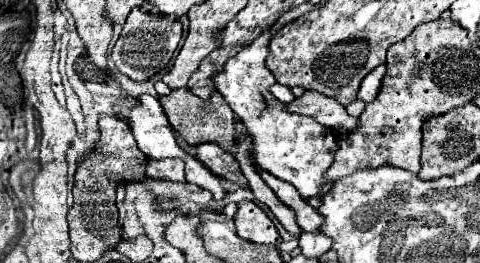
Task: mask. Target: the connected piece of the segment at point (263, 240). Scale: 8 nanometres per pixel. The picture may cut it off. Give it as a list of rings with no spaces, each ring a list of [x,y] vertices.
[[[251,200],[239,202],[235,224],[237,224],[237,234],[243,240],[251,240],[257,244],[273,244],[273,246],[281,246],[283,242],[273,220],[265,214],[261,206],[257,206]]]

